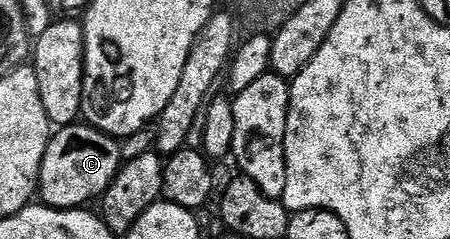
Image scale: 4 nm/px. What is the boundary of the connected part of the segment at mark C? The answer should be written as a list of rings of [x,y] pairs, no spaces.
[[[88,124],[60,127],[50,137],[49,147],[43,156],[39,198],[54,210],[75,210],[96,203],[121,171],[122,143]]]

